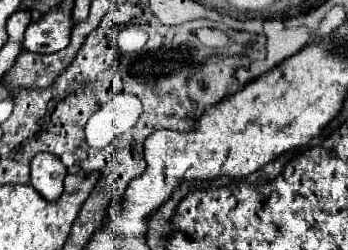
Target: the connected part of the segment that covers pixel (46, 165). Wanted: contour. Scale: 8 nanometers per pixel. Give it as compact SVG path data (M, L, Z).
M38 153L30 161L30 185L48 201L56 201L64 189L64 163L52 153Z

